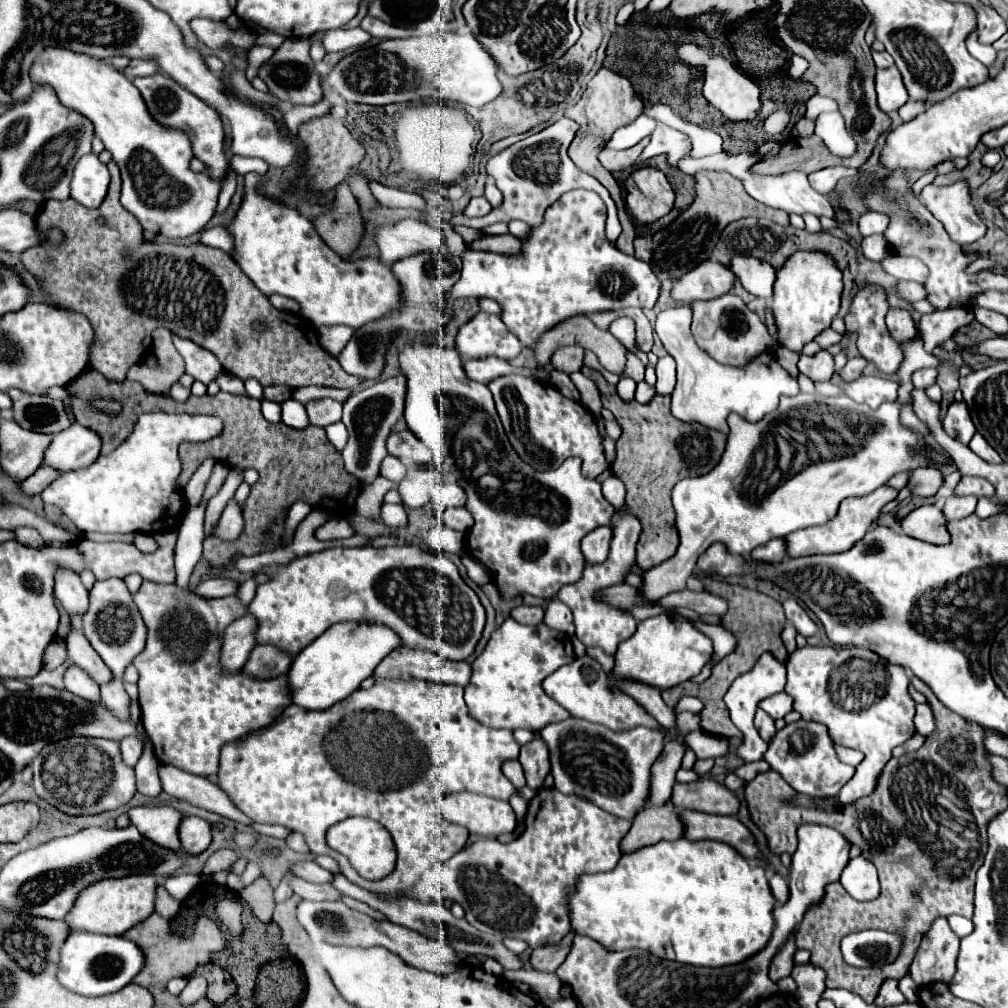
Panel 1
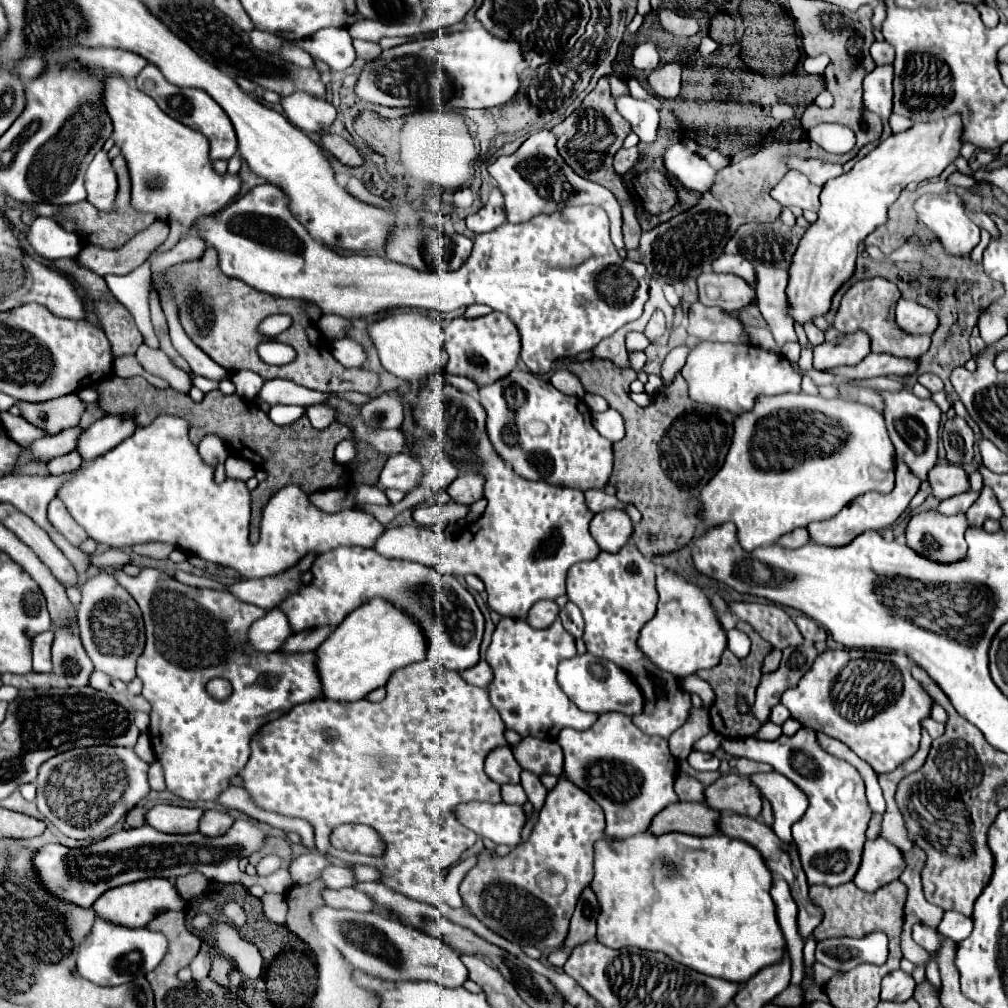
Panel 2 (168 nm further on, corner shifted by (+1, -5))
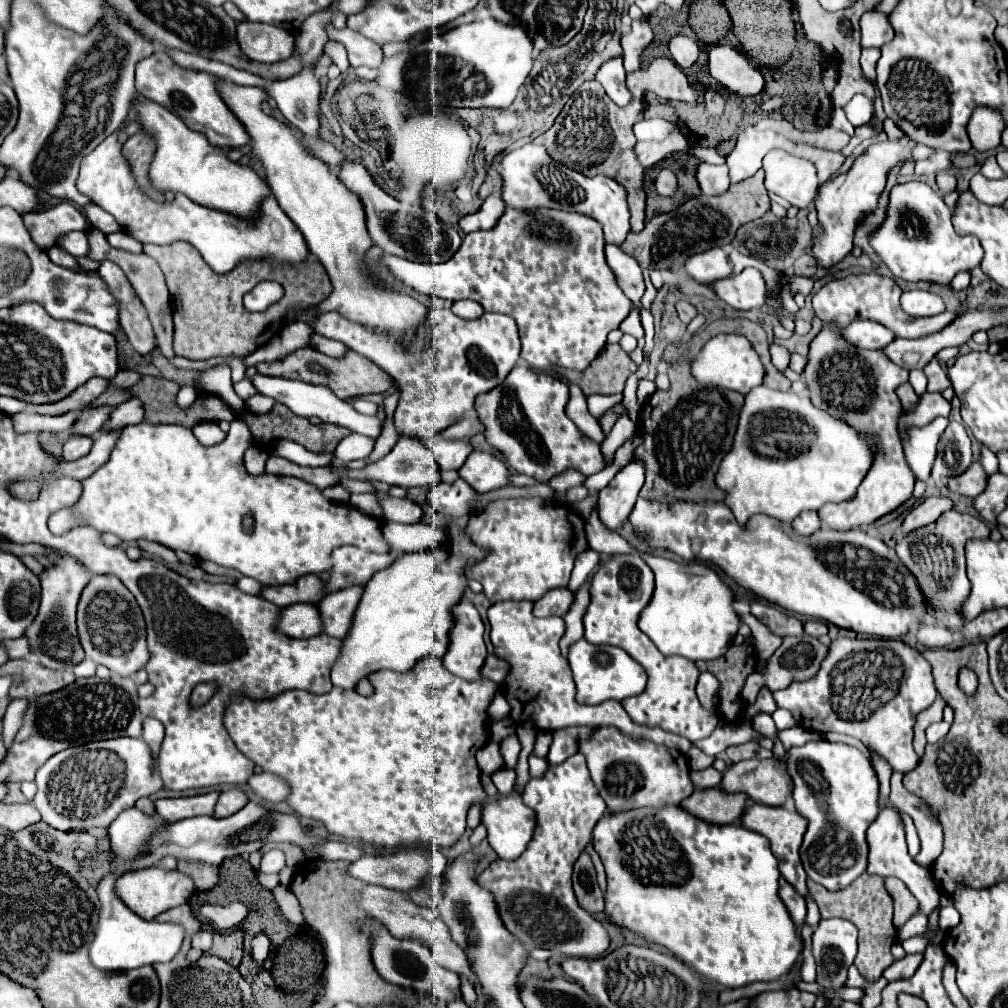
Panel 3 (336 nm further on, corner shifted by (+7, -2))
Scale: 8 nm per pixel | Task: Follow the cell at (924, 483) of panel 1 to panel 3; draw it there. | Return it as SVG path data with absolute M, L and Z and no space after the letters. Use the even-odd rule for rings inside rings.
M973 462L971 468L963 472L963 476L955 476L947 484L951 492L959 492L967 498L977 498L981 492L985 492L983 488L987 488L987 474L979 462Z

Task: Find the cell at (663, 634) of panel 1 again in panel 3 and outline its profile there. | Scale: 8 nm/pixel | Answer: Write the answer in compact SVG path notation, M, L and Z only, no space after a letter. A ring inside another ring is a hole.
M641 556L655 572L655 594L643 610L639 628L655 642L665 656L685 656L689 660L715 660L723 656L739 626L741 618L733 608L735 594L729 584L705 564L677 564L659 556Z

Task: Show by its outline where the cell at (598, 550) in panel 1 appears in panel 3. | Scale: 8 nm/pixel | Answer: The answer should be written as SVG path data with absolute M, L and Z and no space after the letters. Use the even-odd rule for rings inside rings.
M633 458L599 492L599 518L605 526L617 530L621 522L627 520L637 502L643 482L645 482L645 466L641 460Z

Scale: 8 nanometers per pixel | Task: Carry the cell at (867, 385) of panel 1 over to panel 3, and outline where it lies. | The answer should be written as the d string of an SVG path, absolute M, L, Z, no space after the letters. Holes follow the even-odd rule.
M925 392L915 410L903 410L903 418L899 418L899 434L903 436L907 424L927 424L927 420L935 420L937 416L949 416L951 402L943 398L943 394Z

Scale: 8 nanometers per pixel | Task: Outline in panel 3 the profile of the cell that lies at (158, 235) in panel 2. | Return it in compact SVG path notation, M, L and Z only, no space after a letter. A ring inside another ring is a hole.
M89 230L89 244L91 244L91 260L111 260L115 264L119 264L123 268L123 272L127 274L127 278L131 280L133 288L137 290L139 298L143 300L145 308L147 308L147 314L149 314L149 320L155 328L155 336L157 336L157 348L163 352L163 356L167 358L173 358L173 306L171 306L171 296L169 296L169 290L167 290L167 284L165 284L165 276L157 264L157 260L149 258L147 254L133 254L133 252L125 252L125 250L117 250L117 248L111 248L105 240L105 234L101 230Z

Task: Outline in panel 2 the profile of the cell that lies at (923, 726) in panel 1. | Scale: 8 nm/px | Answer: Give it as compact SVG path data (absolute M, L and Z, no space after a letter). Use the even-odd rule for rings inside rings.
M927 717L927 719L923 719L921 721L921 727L935 739L935 737L939 737L943 731L945 731L945 725L943 723L937 723L937 721L933 721L931 717Z

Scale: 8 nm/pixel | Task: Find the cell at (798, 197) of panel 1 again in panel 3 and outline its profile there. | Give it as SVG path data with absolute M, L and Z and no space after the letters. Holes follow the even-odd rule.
M771 150L763 160L763 170L765 170L765 188L769 192L775 192L777 196L785 198L791 206L807 208L813 202L813 198L817 196L817 188L819 188L817 168L813 166L813 162L809 162L805 158L791 156L785 150Z

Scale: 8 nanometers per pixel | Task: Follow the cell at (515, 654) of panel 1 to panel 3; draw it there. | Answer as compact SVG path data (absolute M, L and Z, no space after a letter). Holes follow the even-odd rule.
M529 600L495 602L487 610L495 654L511 664L511 676L507 678L507 684L505 684L505 696L511 704L511 716L517 720L517 724L529 718L537 724L539 730L551 730L551 732L559 728L567 728L567 726L607 724L607 726L619 728L623 734L631 736L633 740L651 740L665 748L687 754L687 750L691 748L691 742L663 728L635 724L629 718L629 714L621 708L621 704L615 700L609 700L597 706L579 704L575 700L575 682L573 682L569 664L561 656L561 650L559 650L559 638L565 634L563 618L555 618L555 616L535 618L531 610L533 610L533 602Z

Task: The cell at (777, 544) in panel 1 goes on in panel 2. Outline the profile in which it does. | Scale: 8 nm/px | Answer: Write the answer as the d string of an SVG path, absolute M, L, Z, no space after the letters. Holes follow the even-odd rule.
M801 529L801 531L791 531L789 535L783 535L777 545L783 547L783 549L799 549L803 547L805 543L809 543L809 535L807 535L807 529Z

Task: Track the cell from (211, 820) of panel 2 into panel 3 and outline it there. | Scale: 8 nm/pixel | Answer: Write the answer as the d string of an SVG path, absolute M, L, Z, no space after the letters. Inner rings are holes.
M239 788L227 790L221 794L217 806L215 806L215 816L231 816L231 812L239 812L239 808L243 808L243 804L247 804L247 794Z

